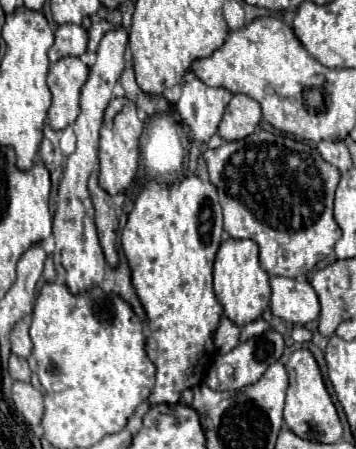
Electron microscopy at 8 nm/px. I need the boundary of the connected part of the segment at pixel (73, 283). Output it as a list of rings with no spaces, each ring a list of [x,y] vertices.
[[[120,26],[114,32],[108,32],[98,48],[98,60],[90,68],[90,76],[82,86],[80,96],[80,116],[74,122],[74,134],[78,138],[76,150],[66,158],[66,166],[58,186],[58,208],[54,214],[54,264],[58,276],[64,278],[70,292],[78,294],[92,286],[98,286],[104,280],[106,260],[98,242],[96,226],[94,226],[94,206],[88,192],[90,172],[98,168],[98,130],[102,126],[104,110],[112,98],[112,90],[124,70],[124,48],[128,44],[128,32]]]

